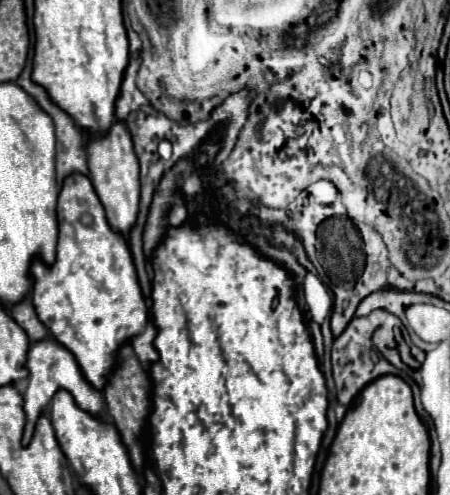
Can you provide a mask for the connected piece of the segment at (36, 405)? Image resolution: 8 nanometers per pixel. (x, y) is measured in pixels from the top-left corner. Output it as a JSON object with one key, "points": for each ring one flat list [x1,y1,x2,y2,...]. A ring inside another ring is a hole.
{"points":[[41,339,31,343,29,351,27,351,27,369,29,369,29,377,27,377,27,389,25,389,25,413,27,413,27,425,25,425,25,435,23,435,23,445,29,443,31,435,33,435,33,427,37,417,43,413,43,409,47,407,51,395,55,395,55,391,67,389,77,405,93,415,99,415,103,411,103,397,99,391,95,391,85,379,83,373,79,371,79,365,75,363,75,357,71,355,71,351,67,351,67,347,59,345,57,341,51,339]]}

